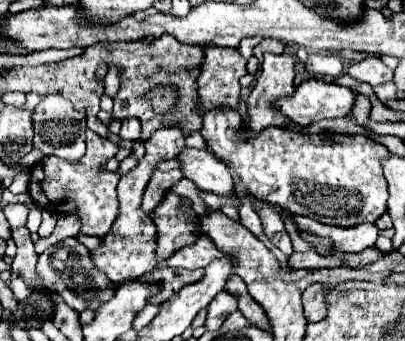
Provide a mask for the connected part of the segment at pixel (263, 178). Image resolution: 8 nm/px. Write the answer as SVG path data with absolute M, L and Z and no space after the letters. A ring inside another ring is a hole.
M218 106L204 112L204 140L212 154L232 164L234 172L242 178L252 196L278 204L282 208L292 210L292 214L314 218L322 224L350 228L362 224L366 220L376 220L386 212L388 186L386 178L380 170L380 158L388 154L388 148L372 142L366 136L344 136L344 134L300 134L286 132L282 128L266 128L252 138L244 138L238 134L240 130L240 114L230 106Z

